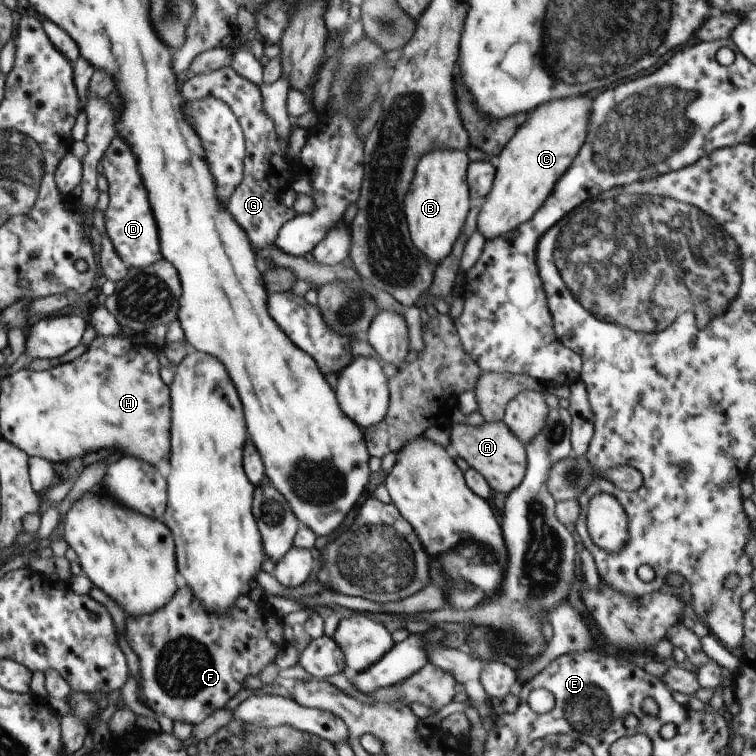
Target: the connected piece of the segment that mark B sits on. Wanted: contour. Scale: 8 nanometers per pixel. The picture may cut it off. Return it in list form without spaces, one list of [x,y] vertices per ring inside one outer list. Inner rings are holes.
[[[431,150],[418,161],[405,196],[404,212],[413,244],[435,266],[452,250],[465,226],[471,201],[467,181],[468,165],[466,150]]]

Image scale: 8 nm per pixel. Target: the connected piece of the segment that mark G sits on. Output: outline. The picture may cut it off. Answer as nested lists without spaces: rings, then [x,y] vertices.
[[[224,67],[216,72],[212,71],[208,74],[196,75],[182,86],[182,94],[186,100],[200,100],[206,97],[214,97],[222,102],[225,102],[236,115],[238,122],[243,130],[245,138],[245,154],[243,160],[243,179],[240,184],[233,190],[228,202],[228,212],[236,218],[236,222],[246,230],[250,242],[254,244],[254,248],[266,249],[275,244],[276,237],[280,229],[286,222],[292,220],[296,215],[296,211],[292,207],[288,207],[280,201],[278,193],[280,189],[288,188],[292,175],[290,173],[290,163],[288,154],[284,148],[280,147],[279,138],[275,131],[275,122],[272,117],[269,117],[263,109],[263,96],[261,95],[260,87],[247,78],[242,78],[232,67]]]

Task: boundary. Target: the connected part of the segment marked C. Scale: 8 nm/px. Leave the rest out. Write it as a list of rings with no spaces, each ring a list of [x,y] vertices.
[[[588,96],[550,99],[547,103],[542,103],[531,111],[530,118],[518,127],[502,152],[489,160],[495,165],[495,179],[491,191],[484,198],[477,218],[477,230],[486,240],[510,234],[519,224],[528,222],[544,204],[556,181],[568,170],[586,140],[588,122],[590,122],[590,106],[592,106],[592,98]]]

